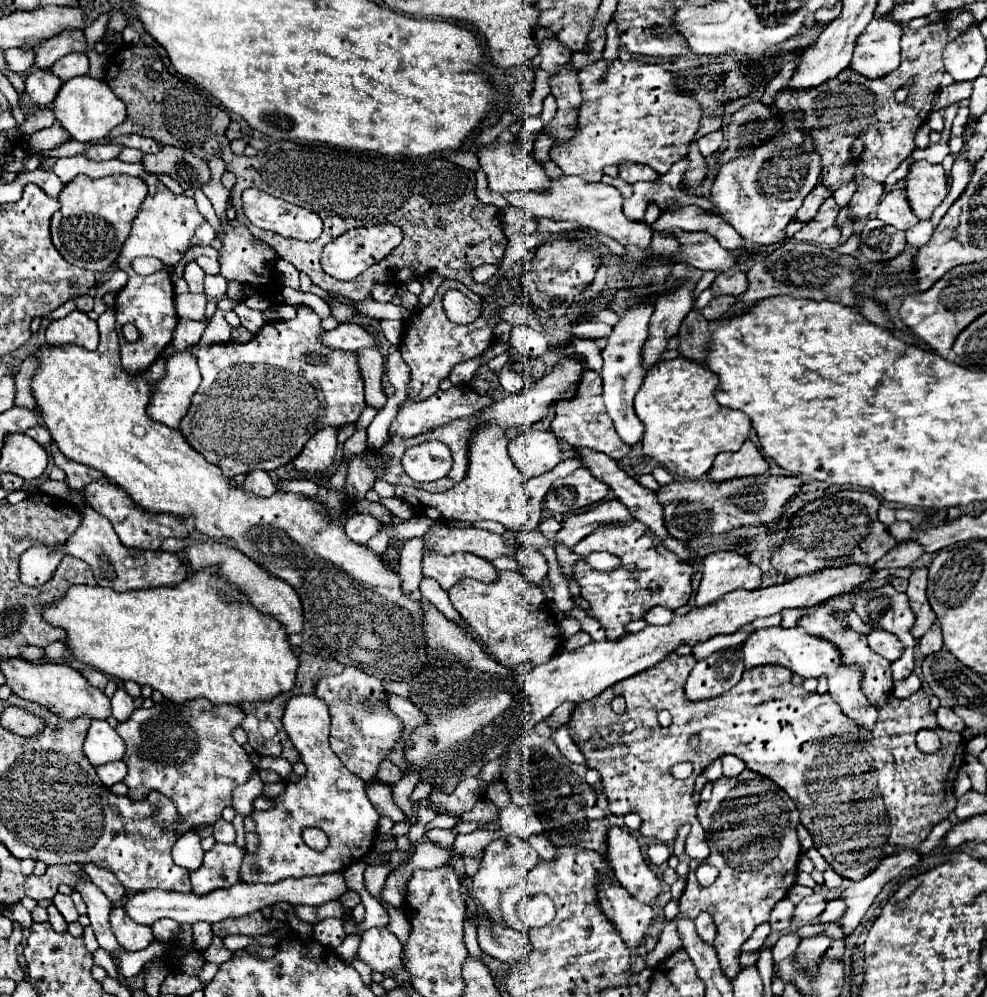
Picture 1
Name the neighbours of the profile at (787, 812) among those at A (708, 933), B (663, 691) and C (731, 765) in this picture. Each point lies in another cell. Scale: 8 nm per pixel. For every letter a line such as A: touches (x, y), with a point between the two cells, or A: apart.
A: touches (712, 920)
B: touches (779, 787)
C: touches (733, 776)

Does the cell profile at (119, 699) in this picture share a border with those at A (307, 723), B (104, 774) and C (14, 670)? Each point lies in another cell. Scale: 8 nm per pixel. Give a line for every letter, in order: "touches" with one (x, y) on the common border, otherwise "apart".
A: apart
B: apart
C: touches (111, 706)

